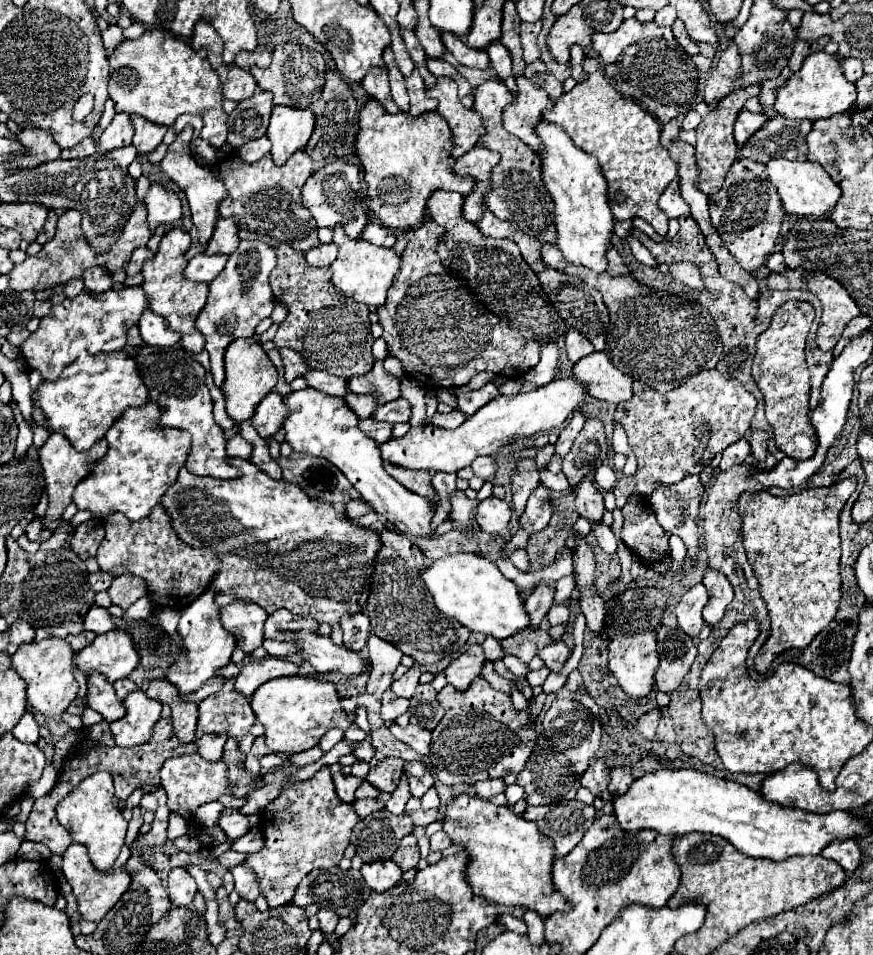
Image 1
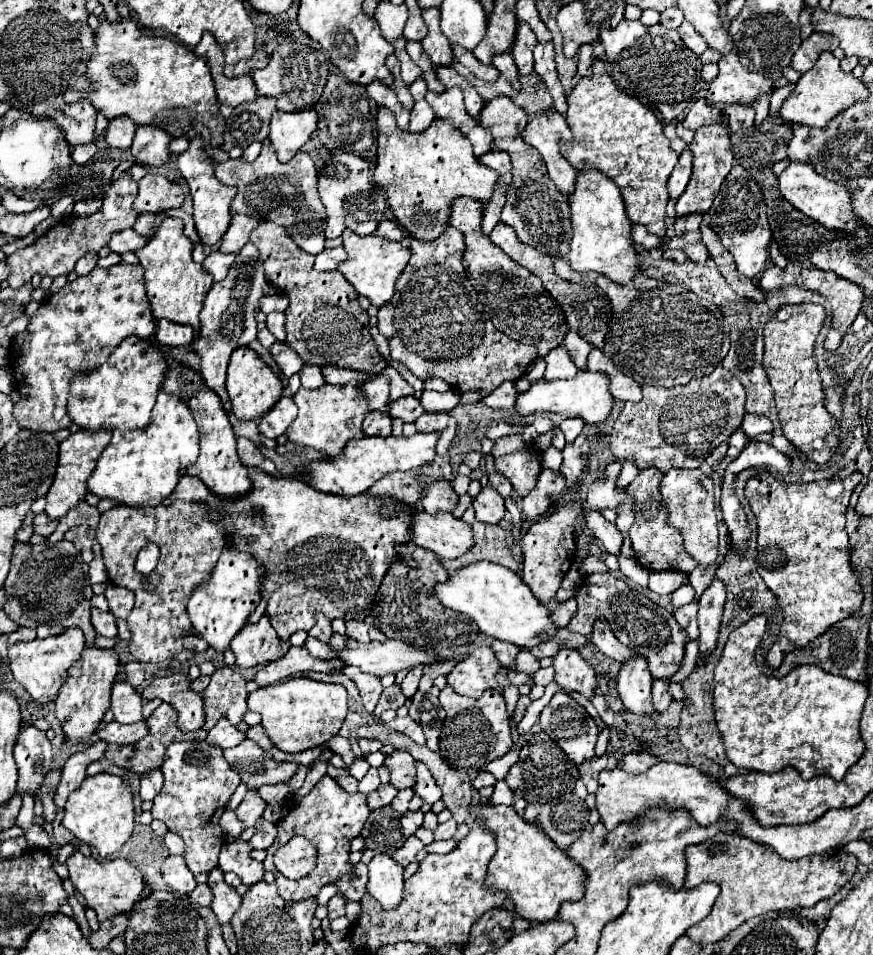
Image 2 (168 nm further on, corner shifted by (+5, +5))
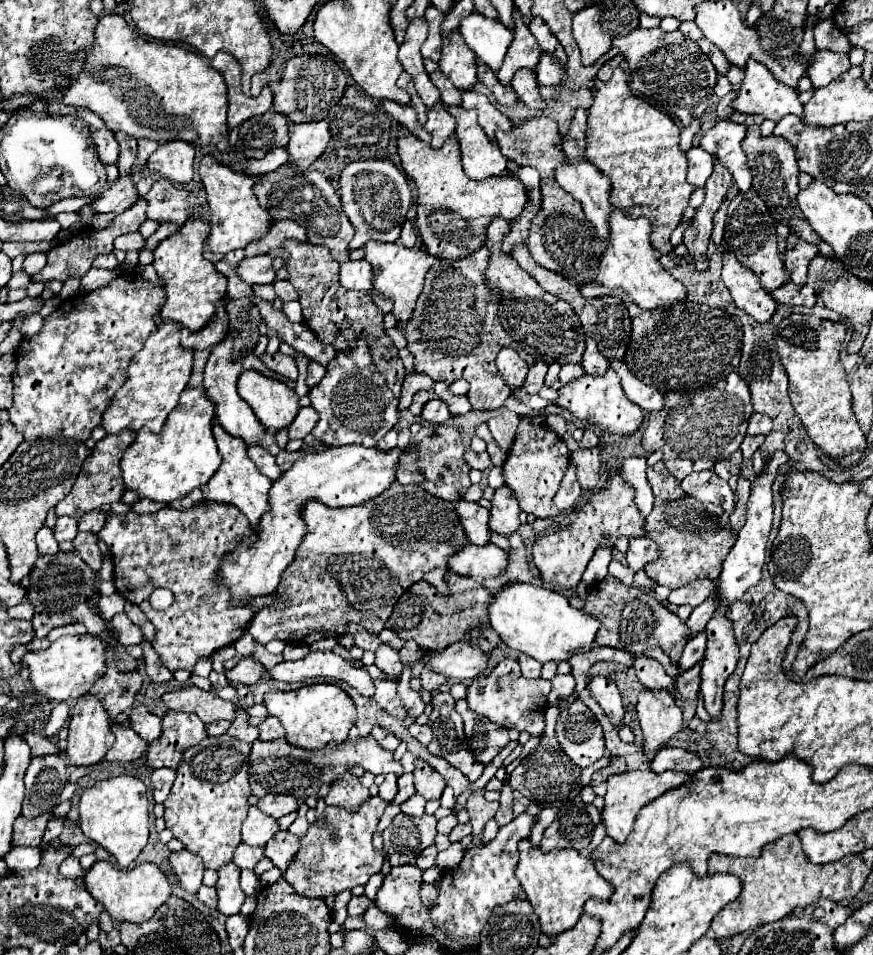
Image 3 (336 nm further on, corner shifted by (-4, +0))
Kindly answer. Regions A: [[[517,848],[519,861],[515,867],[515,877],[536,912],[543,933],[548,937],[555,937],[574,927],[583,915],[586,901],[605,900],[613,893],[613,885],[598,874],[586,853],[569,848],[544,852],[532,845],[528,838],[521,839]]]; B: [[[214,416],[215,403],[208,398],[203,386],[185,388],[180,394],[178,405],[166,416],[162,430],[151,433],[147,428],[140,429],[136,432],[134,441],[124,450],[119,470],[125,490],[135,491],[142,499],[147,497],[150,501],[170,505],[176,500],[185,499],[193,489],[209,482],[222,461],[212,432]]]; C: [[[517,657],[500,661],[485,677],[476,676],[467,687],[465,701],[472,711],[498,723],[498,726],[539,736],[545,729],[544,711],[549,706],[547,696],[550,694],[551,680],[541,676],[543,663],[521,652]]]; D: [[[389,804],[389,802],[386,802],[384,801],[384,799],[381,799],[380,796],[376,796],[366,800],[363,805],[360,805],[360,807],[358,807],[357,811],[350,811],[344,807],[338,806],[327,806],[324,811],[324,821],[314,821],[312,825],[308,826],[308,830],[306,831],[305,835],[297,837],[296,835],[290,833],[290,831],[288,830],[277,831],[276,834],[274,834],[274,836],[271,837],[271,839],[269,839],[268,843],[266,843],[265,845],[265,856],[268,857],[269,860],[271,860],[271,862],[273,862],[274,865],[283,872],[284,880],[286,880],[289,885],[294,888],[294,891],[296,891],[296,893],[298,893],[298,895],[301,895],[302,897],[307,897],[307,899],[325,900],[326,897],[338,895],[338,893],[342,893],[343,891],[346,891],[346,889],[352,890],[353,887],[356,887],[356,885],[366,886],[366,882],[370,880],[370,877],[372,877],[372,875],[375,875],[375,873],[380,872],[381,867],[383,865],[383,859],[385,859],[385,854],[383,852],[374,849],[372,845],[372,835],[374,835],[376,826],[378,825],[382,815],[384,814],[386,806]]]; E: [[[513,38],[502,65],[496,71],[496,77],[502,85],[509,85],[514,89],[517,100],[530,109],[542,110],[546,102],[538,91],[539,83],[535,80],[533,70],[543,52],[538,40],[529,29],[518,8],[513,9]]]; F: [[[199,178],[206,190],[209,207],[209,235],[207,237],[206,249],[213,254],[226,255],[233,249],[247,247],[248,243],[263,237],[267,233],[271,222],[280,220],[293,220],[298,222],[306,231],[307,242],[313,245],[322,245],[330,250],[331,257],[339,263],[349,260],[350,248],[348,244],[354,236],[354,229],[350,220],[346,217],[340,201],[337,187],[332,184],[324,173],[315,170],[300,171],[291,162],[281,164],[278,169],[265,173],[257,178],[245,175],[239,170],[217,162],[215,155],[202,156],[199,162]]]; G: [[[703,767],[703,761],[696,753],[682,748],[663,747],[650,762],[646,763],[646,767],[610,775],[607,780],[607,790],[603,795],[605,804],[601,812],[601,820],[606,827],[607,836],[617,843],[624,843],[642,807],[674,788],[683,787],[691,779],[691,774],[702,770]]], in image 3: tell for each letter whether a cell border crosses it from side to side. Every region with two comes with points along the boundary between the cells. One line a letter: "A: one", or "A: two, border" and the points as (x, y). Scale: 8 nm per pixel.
A: one
B: one
C: two, border (517, 659), (520, 671), (524, 676), (528, 678), (541, 676)
D: two, border (299, 837), (298, 850), (286, 864), (283, 872)
E: two, border (532, 70), (527, 67), (519, 68), (511, 76), (509, 84)
F: two, border (255, 178), (251, 191), (258, 203), (267, 212), (271, 221)
G: two, border (646, 767), (656, 773), (661, 773), (666, 769), (673, 769), (690, 774)

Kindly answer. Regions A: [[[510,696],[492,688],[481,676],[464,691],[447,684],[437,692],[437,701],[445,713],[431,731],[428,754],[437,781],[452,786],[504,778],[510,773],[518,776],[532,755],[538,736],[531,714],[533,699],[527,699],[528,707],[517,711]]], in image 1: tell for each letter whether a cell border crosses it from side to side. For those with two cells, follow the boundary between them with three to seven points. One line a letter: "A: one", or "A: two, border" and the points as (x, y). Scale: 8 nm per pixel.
A: one

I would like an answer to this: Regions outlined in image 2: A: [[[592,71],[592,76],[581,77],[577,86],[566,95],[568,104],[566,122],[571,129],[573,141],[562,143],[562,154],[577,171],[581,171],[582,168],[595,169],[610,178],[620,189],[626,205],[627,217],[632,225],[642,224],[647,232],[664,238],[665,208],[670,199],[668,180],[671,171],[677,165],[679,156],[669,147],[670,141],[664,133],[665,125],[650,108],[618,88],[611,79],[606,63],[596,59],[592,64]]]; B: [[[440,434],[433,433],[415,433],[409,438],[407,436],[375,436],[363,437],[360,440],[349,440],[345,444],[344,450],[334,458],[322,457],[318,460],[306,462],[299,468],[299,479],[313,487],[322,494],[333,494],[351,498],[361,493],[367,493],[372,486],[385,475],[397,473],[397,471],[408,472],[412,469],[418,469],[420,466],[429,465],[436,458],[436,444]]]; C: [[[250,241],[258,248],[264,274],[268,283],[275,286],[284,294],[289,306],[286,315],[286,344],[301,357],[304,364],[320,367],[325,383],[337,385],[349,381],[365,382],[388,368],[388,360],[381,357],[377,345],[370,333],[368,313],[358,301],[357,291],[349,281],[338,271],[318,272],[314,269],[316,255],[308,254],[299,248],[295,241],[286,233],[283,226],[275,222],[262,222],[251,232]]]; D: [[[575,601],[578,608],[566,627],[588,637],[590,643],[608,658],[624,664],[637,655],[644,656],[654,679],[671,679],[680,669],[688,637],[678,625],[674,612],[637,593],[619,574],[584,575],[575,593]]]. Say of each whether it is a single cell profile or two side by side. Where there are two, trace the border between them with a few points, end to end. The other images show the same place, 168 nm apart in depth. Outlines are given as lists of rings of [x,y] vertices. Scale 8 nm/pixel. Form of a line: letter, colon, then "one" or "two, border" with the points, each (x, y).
A: one
B: one
C: two, border (320, 367), (323, 364), (332, 364), (339, 367), (348, 367), (374, 376)
D: two, border (587, 636), (592, 631), (592, 626), (599, 619), (603, 619), (612, 633), (637, 654)

